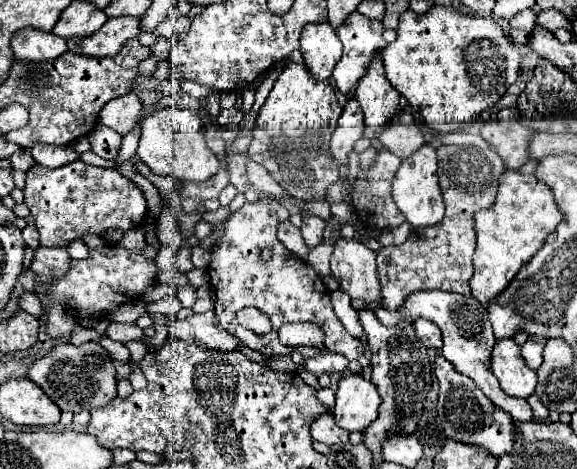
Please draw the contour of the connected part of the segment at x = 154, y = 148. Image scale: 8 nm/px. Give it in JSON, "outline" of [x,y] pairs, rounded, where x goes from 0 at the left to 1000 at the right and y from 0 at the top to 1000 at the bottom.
{"outline":[[[282,230],[267,235],[246,256],[239,333],[267,371],[291,371],[315,388],[357,388],[381,350],[354,299],[355,264],[345,243],[329,232]]]}

